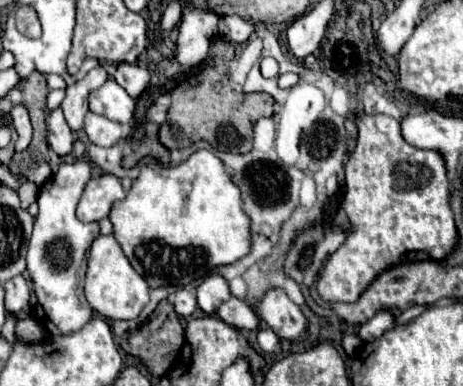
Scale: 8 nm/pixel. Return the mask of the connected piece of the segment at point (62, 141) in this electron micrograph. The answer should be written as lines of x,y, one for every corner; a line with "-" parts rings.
61,107
47,115
47,143
59,157
65,157
73,151
73,131
67,127

